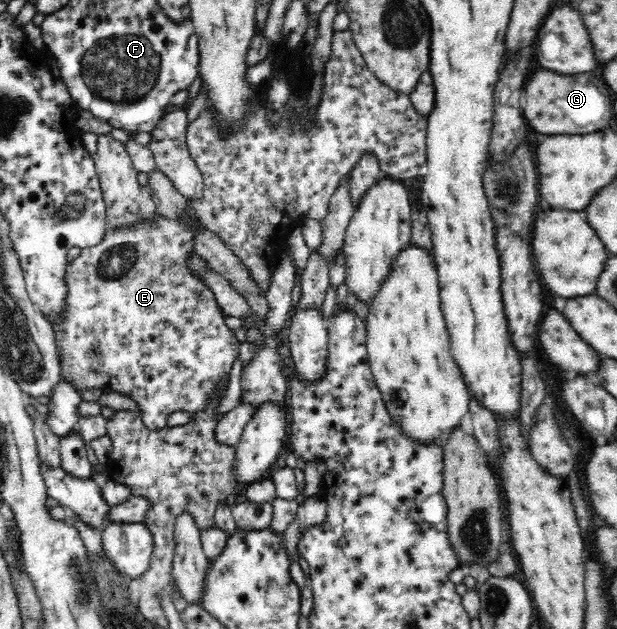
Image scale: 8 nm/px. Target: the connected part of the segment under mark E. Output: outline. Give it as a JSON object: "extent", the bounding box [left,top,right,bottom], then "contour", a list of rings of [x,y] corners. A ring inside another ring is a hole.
{"extent":[55,29,428,430],"contour":[[[349,29],[343,31],[343,33],[334,33],[332,36],[331,55],[329,55],[329,59],[322,71],[318,102],[316,103],[317,105],[313,105],[313,117],[308,120],[308,126],[305,128],[306,115],[304,114],[308,105],[305,102],[305,94],[307,94],[309,85],[311,85],[312,70],[305,71],[301,67],[303,67],[303,63],[309,59],[310,55],[311,48],[307,48],[307,44],[303,41],[297,44],[295,49],[288,47],[287,35],[284,35],[281,31],[280,44],[276,45],[275,49],[275,71],[272,72],[271,76],[263,79],[261,85],[255,85],[251,89],[251,97],[246,101],[248,115],[244,116],[244,119],[239,120],[238,123],[231,123],[230,126],[223,127],[218,121],[218,109],[213,103],[209,103],[209,106],[205,107],[197,115],[197,119],[191,121],[187,129],[187,143],[193,160],[197,162],[197,166],[201,170],[204,184],[203,191],[199,196],[186,198],[183,214],[177,214],[174,218],[167,218],[166,215],[160,214],[159,211],[155,210],[154,214],[146,215],[146,218],[139,219],[134,224],[123,224],[119,227],[107,228],[103,239],[98,244],[81,248],[79,257],[71,261],[71,263],[67,263],[66,282],[67,288],[69,288],[69,293],[67,293],[67,315],[63,325],[58,326],[55,337],[60,357],[60,375],[71,377],[81,387],[82,391],[100,389],[103,392],[113,391],[132,397],[133,401],[137,403],[143,422],[153,430],[167,425],[166,419],[168,415],[175,411],[187,411],[190,413],[207,411],[207,407],[213,405],[215,398],[218,398],[219,395],[224,395],[227,389],[225,389],[223,383],[227,382],[235,361],[240,359],[240,341],[233,335],[233,329],[225,323],[225,312],[221,309],[213,290],[205,282],[205,278],[201,274],[193,272],[193,268],[191,268],[192,256],[197,255],[195,251],[195,235],[199,235],[199,231],[210,231],[212,234],[215,234],[215,237],[230,251],[231,255],[235,256],[240,265],[248,271],[248,276],[256,285],[258,291],[261,294],[266,294],[269,291],[269,287],[271,287],[274,270],[281,265],[282,259],[285,258],[284,254],[287,253],[287,238],[290,237],[291,231],[303,227],[303,223],[307,219],[322,221],[327,217],[328,203],[340,177],[350,173],[355,162],[365,150],[373,150],[377,154],[379,167],[384,175],[405,181],[409,178],[417,177],[425,170],[427,164],[426,137],[428,117],[419,114],[419,111],[414,107],[414,103],[411,102],[411,98],[407,94],[392,90],[388,85],[381,83],[367,69],[362,53],[353,43],[353,37],[351,37]],[[276,78],[282,78],[286,82],[288,94],[281,109],[270,110],[272,105],[267,97],[270,95],[271,83]],[[275,115],[280,115],[280,119],[275,120]]]}

